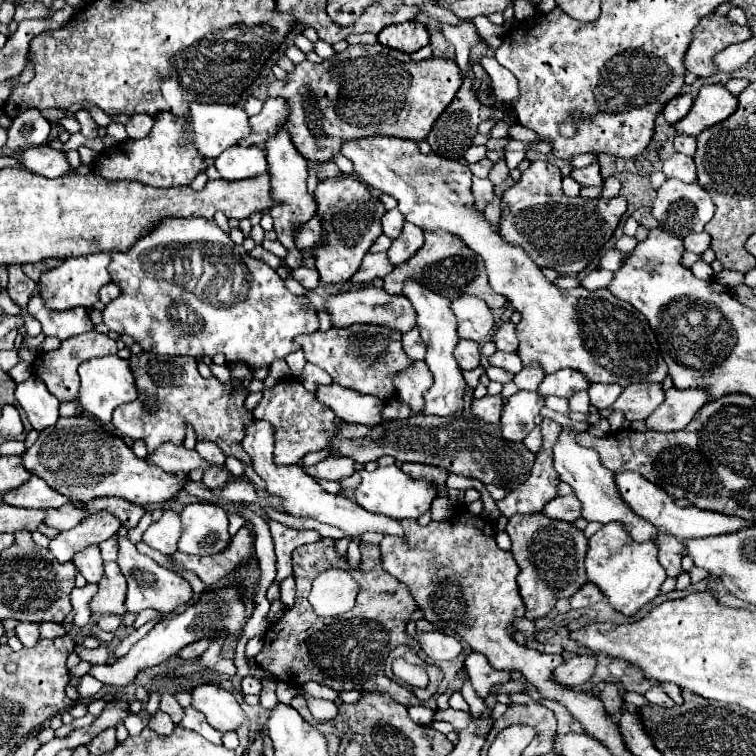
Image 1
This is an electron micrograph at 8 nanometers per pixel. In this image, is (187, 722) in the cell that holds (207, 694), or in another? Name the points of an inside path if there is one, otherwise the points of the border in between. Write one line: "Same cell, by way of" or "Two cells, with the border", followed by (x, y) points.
Two cells, with the border (191, 706), (197, 712), (202, 713), (205, 720), (214, 729), (221, 731), (223, 734)

